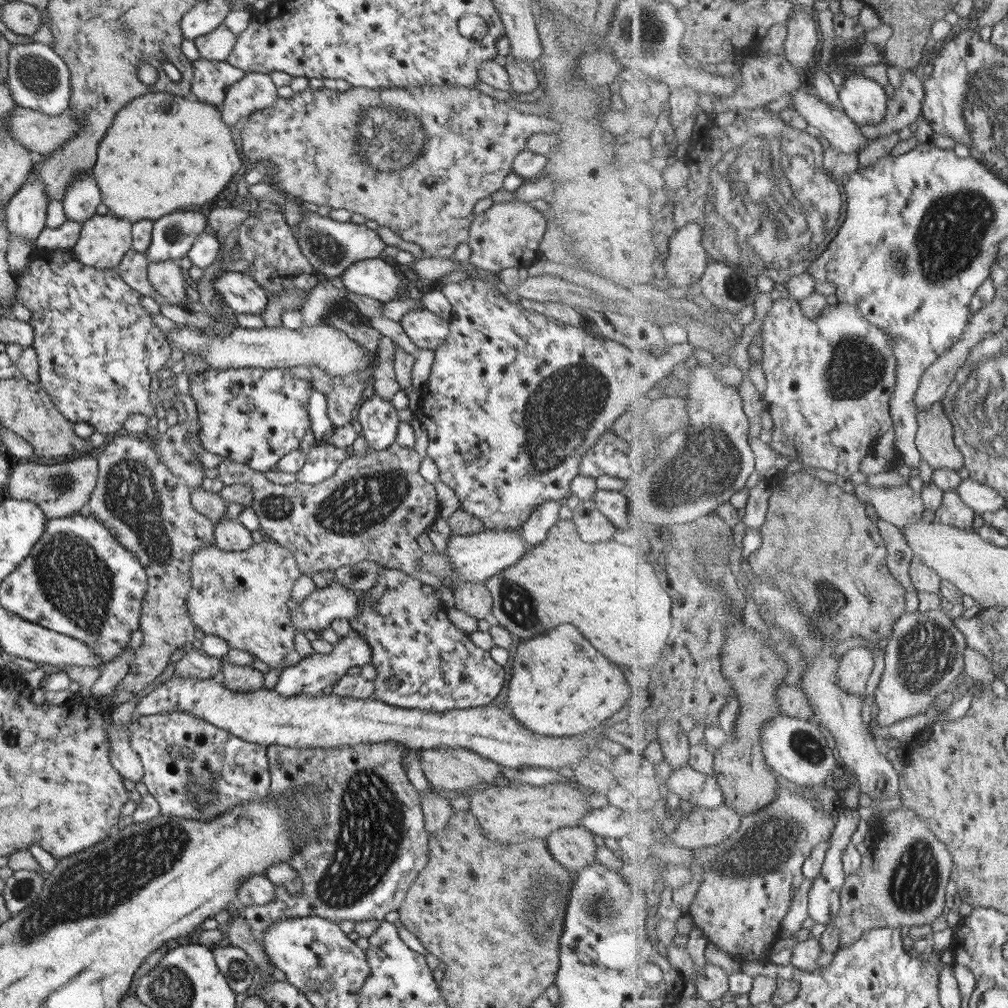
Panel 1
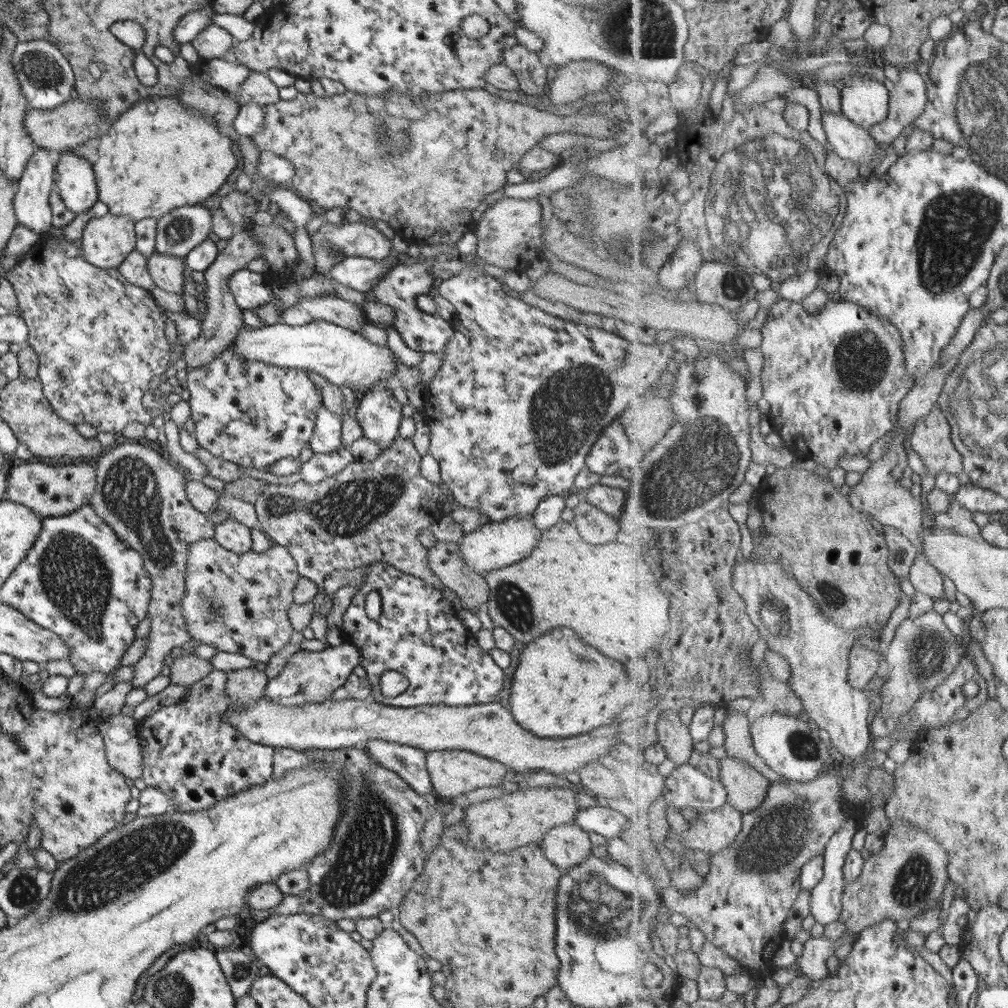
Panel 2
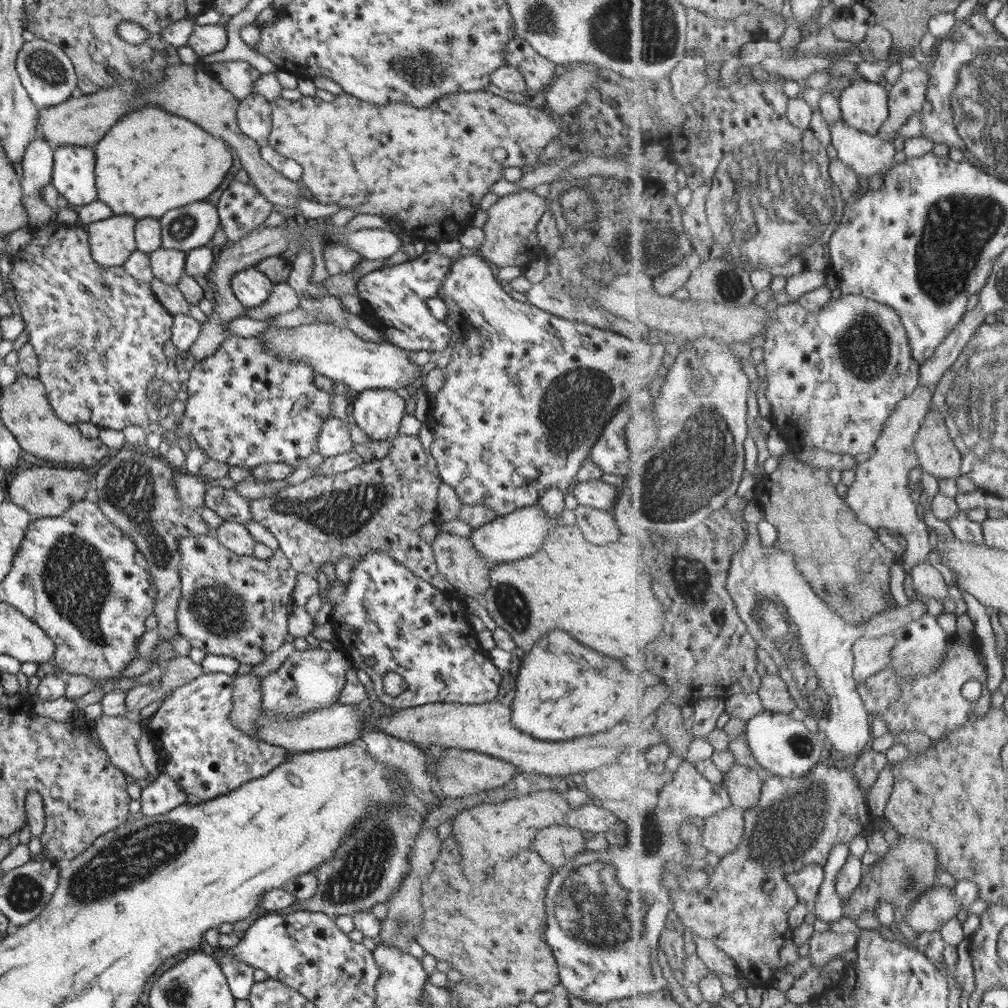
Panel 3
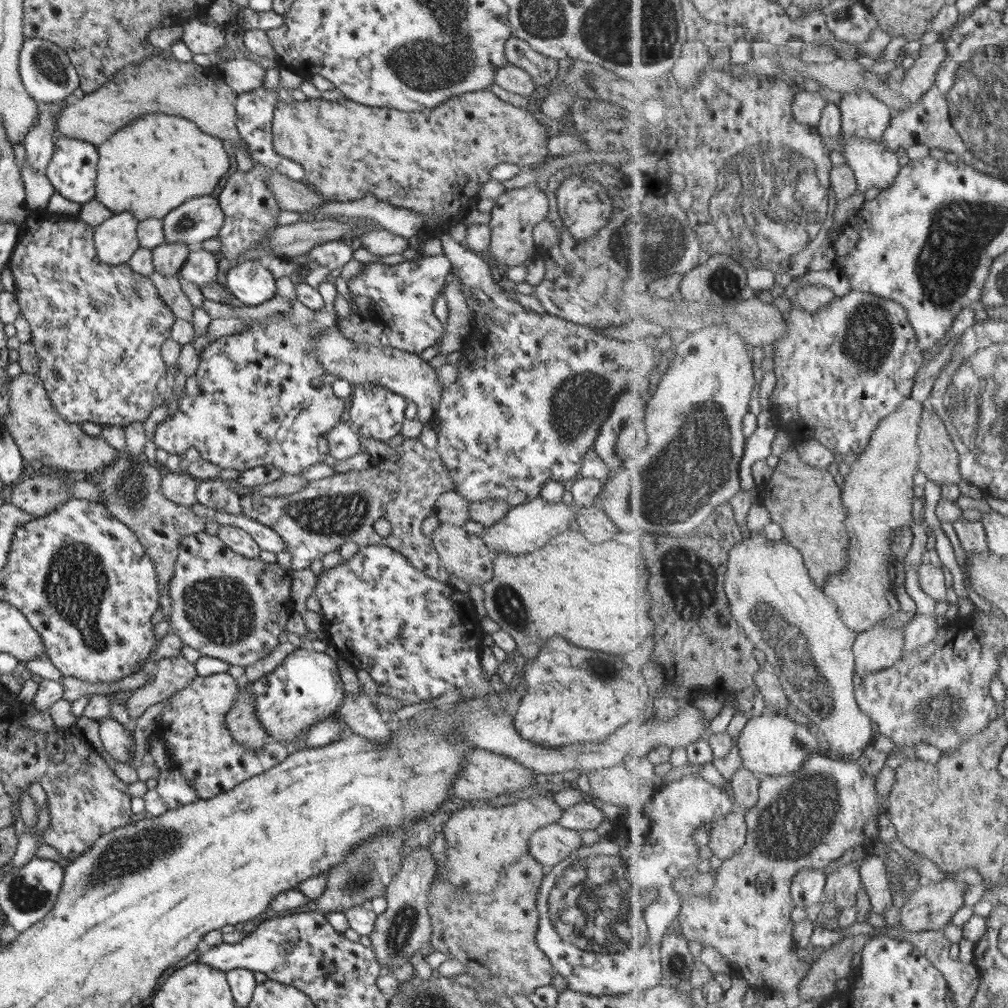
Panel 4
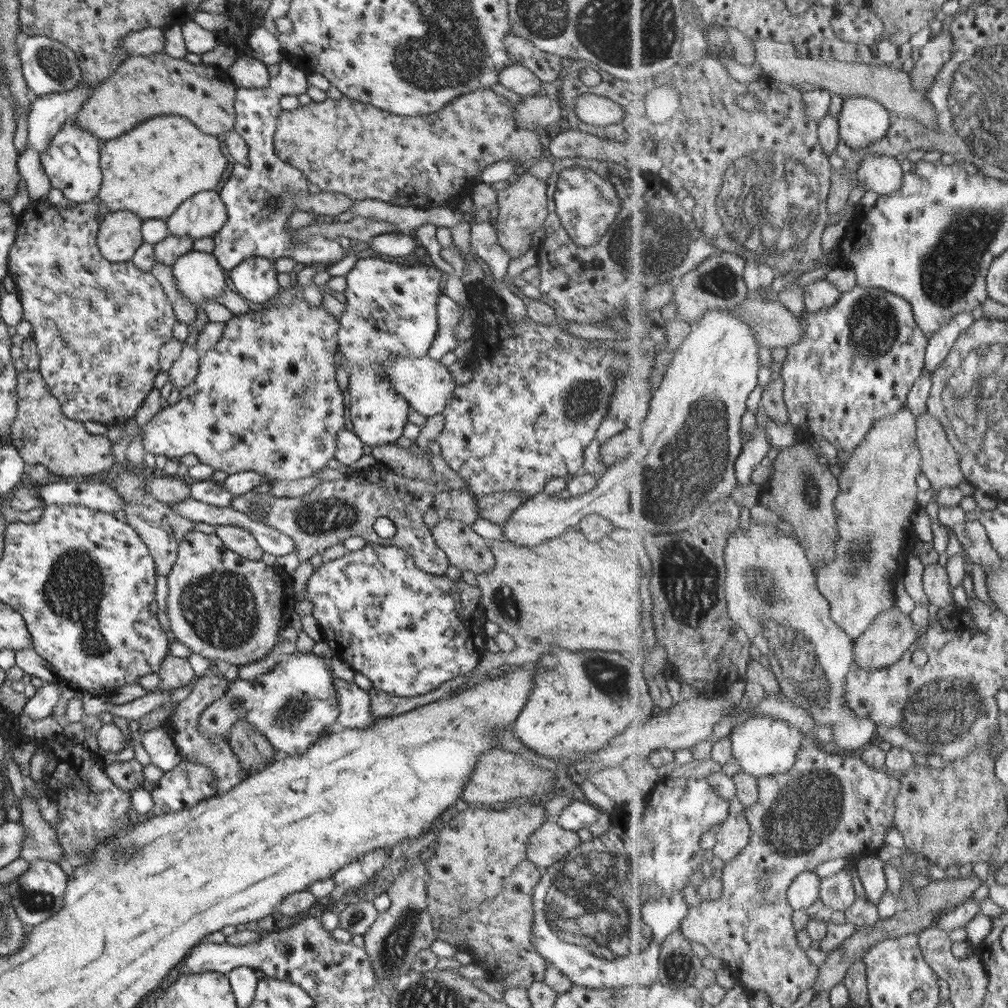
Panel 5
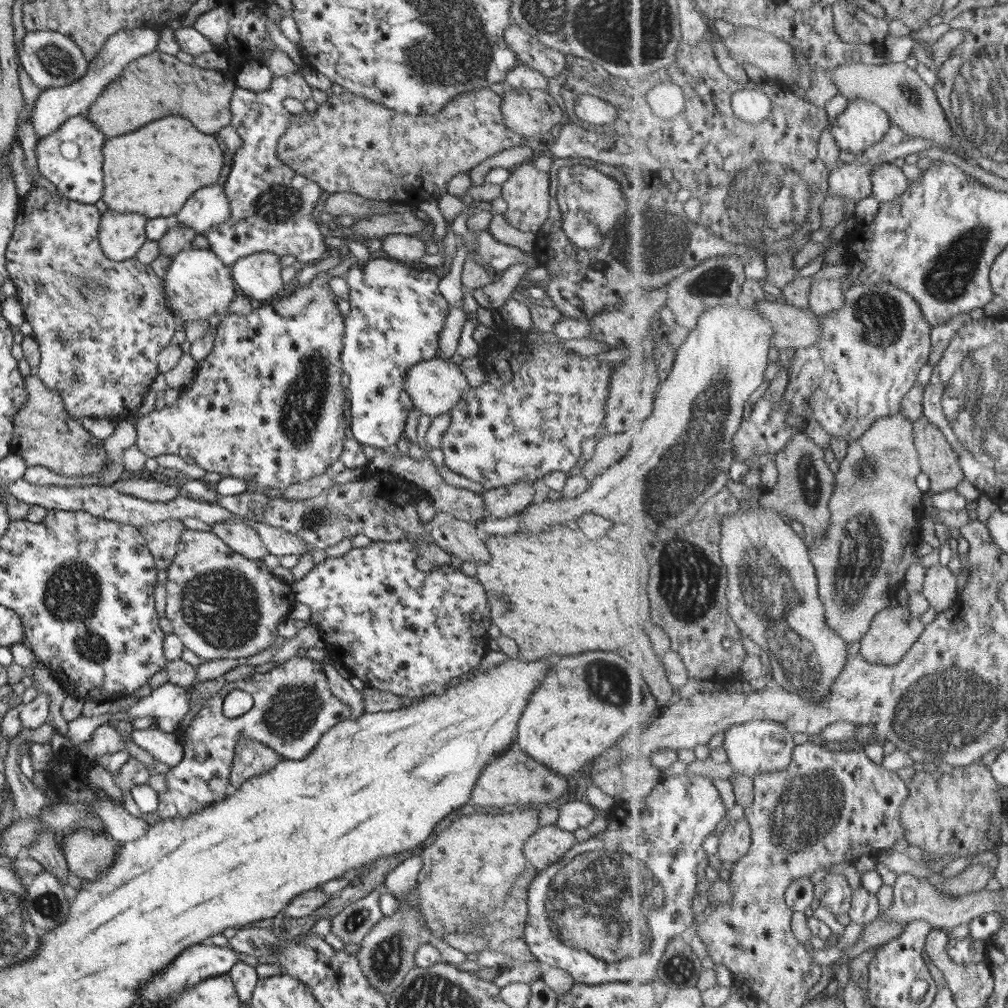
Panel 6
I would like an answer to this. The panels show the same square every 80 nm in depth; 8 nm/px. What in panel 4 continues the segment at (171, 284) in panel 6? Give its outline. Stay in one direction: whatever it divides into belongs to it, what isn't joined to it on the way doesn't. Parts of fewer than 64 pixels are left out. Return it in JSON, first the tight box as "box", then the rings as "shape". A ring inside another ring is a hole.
{"box":[176,246,217,289],"shape":[[[201,246],[191,249],[176,276],[194,284],[198,289],[215,282],[217,264],[213,253],[203,250]]]}

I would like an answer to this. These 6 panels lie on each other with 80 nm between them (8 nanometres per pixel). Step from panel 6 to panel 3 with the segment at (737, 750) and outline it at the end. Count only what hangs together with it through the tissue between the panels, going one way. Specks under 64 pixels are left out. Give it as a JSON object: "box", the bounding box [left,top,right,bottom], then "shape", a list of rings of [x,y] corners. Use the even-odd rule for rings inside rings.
{"box":[746,711,828,778],"shape":[[[763,711],[755,714],[746,723],[747,742],[753,756],[762,768],[773,776],[782,778],[802,777],[812,771],[812,768],[819,762],[825,760],[828,742],[820,733],[811,732],[805,722],[795,720],[789,713]]]}

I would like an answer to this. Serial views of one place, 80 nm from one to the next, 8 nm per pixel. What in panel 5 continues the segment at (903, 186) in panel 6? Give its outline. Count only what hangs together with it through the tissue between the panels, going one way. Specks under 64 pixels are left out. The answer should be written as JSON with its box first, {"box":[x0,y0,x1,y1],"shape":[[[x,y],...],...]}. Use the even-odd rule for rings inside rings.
{"box":[847,154,904,206],"shape":[[[870,154],[864,156],[858,170],[859,183],[849,194],[847,206],[856,206],[862,196],[873,190],[881,195],[893,195],[903,186],[904,172],[895,156]]]}

